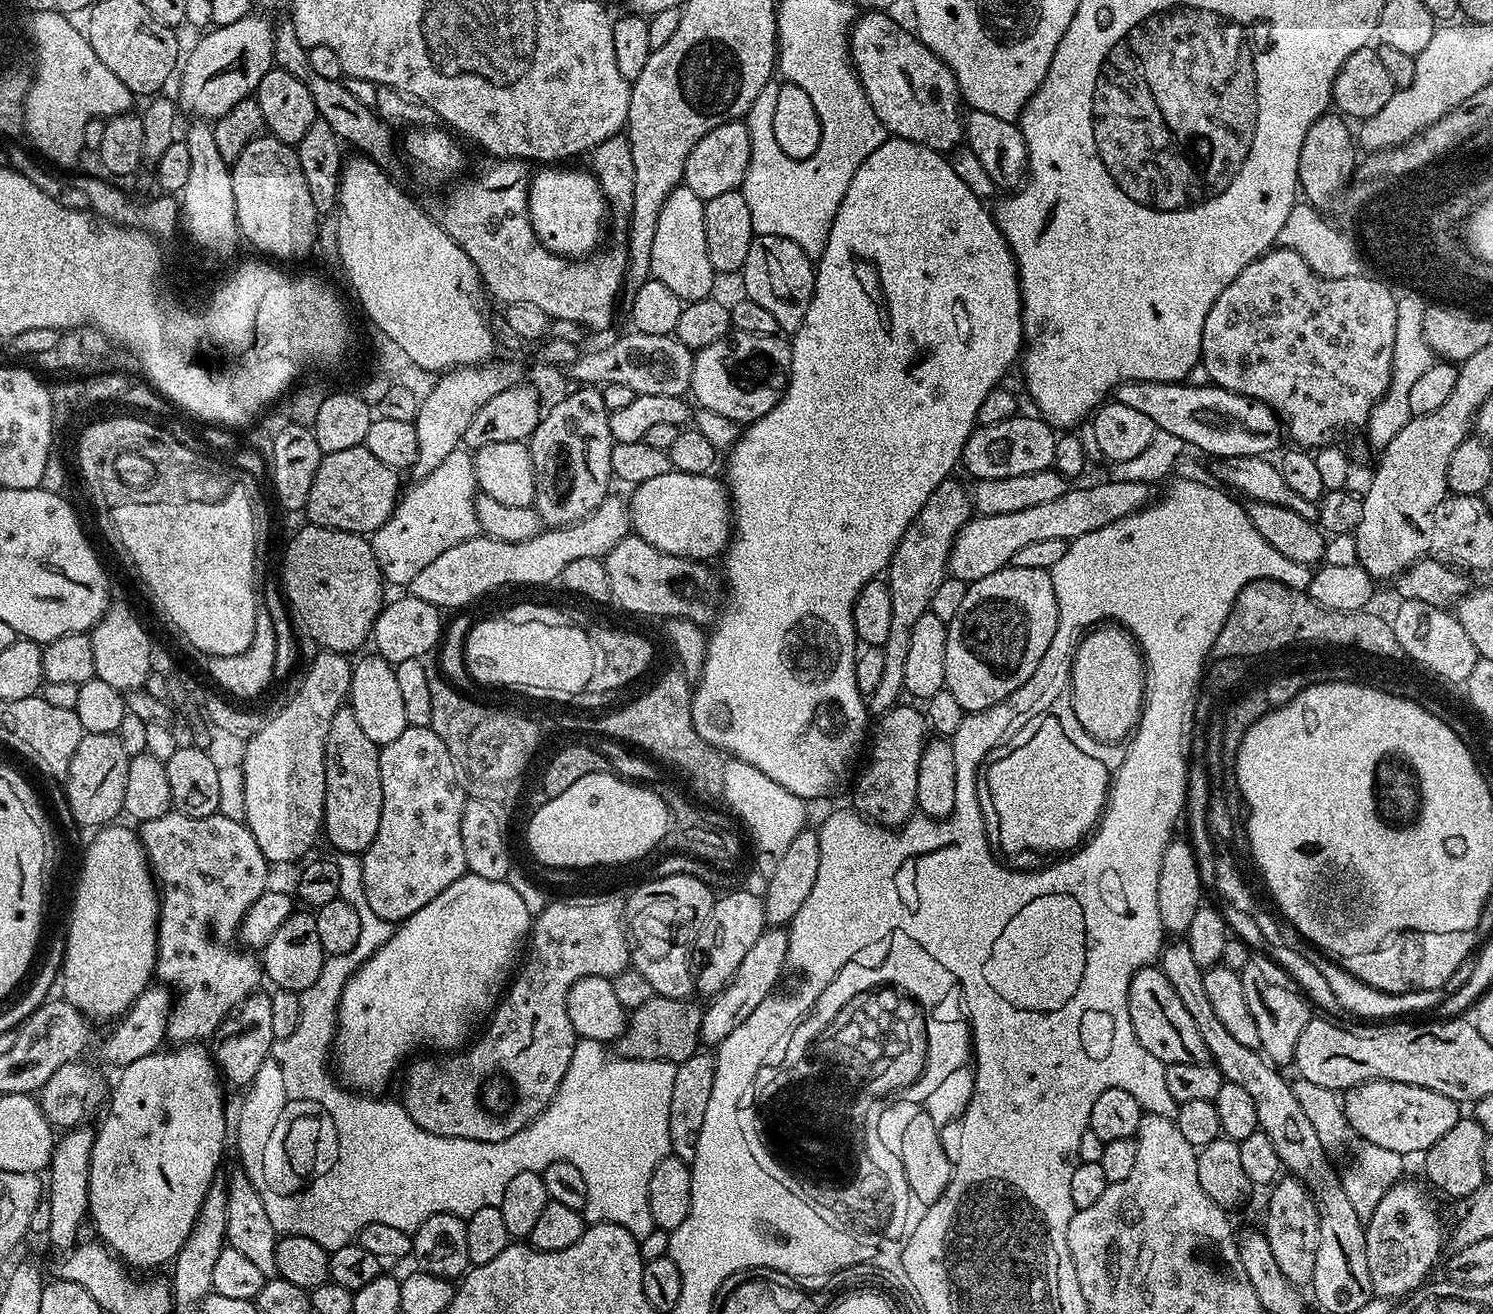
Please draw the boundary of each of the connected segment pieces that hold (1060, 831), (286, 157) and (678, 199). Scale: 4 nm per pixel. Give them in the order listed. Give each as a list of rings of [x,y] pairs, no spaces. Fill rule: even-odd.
[[[1045,720],[1044,725],[1033,734],[1033,740],[1024,745],[1024,748],[1017,749],[1012,756],[1000,761],[1000,764],[993,765],[989,783],[992,790],[986,795],[986,800],[990,805],[991,815],[992,812],[996,815],[994,836],[995,839],[996,836],[1000,839],[1002,851],[1064,854],[1075,849],[1097,827],[1110,791],[1110,771],[1102,762],[1090,758],[1078,750],[1074,743],[1066,740],[1059,724],[1054,720]]]
[[[261,134],[257,136],[254,142],[250,142],[250,146],[246,146],[246,150],[242,150],[242,154],[238,154],[238,158],[231,165],[233,192],[234,192],[234,206],[237,210],[237,226],[240,230],[241,237],[245,241],[247,239],[254,247],[257,248],[259,255],[264,258],[271,258],[276,262],[288,262],[284,260],[300,260],[308,251],[317,247],[316,235],[318,225],[318,213],[314,206],[314,198],[310,198],[310,190],[306,187],[306,174],[302,174],[302,166],[298,162],[298,154],[295,147],[286,142],[282,142],[274,135]]]
[[[681,186],[672,191],[670,198],[666,198],[662,214],[658,214],[654,246],[650,250],[650,266],[651,279],[674,290],[680,300],[707,300],[713,295],[712,283],[718,280],[718,274],[712,269],[710,254],[706,250],[704,201],[694,194],[694,190]]]

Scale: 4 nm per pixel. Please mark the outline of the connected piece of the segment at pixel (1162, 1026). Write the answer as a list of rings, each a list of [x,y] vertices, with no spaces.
[[[1158,966],[1136,971],[1128,991],[1128,1009],[1138,1042],[1142,1042],[1142,1046],[1146,1046],[1146,1050],[1166,1066],[1187,1060],[1204,1062],[1209,1059],[1206,1042],[1202,1042],[1202,1034],[1194,1018],[1190,1018],[1182,998],[1178,998],[1174,986],[1170,986],[1170,978],[1166,978]]]

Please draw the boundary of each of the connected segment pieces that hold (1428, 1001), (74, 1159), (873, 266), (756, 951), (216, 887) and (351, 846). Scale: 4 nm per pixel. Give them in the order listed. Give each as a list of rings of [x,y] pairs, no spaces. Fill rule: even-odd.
[[[1303,941],[1300,950],[1300,954],[1305,955],[1306,958],[1310,959],[1310,962],[1314,966],[1318,967],[1318,970],[1325,975],[1326,982],[1329,983],[1330,990],[1337,996],[1338,1004],[1342,1006],[1347,1015],[1358,1016],[1360,1020],[1371,1020],[1370,1018],[1378,1018],[1377,1020],[1390,1020],[1398,1018],[1400,1014],[1406,1014],[1410,1010],[1432,1010],[1437,1009],[1439,1004],[1447,999],[1450,993],[1456,993],[1470,980],[1472,974],[1474,974],[1474,959],[1469,958],[1463,960],[1458,964],[1458,969],[1454,970],[1450,976],[1452,980],[1452,986],[1442,991],[1441,988],[1435,988],[1434,990],[1428,991],[1416,991],[1416,992],[1405,992],[1403,994],[1390,994],[1388,992],[1380,991],[1370,985],[1365,984],[1358,978],[1348,973],[1339,966],[1337,962],[1333,962],[1321,949],[1316,948],[1315,945],[1311,945],[1308,941]]]
[[[77,1126],[65,1131],[55,1141],[52,1150],[50,1173],[52,1181],[46,1184],[46,1201],[50,1206],[50,1228],[46,1240],[59,1250],[67,1250],[77,1243],[76,1231],[88,1216],[88,1179],[90,1178],[90,1154],[92,1153],[93,1129]]]
[[[885,139],[884,144],[878,146],[878,150],[874,150],[874,154],[870,154],[870,158],[866,158],[866,162],[862,162],[858,174],[854,174],[854,178],[850,178],[850,186],[846,190],[846,198],[842,198],[842,206],[838,206],[838,214],[834,218],[834,226],[830,226],[830,238],[826,242],[826,250],[820,255],[818,263],[815,265],[816,285],[814,286],[814,294],[810,302],[810,310],[806,310],[806,318],[802,318],[802,326],[794,333],[790,340],[792,345],[792,361],[790,362],[790,374],[788,375],[788,389],[784,391],[784,396],[778,402],[778,406],[774,406],[774,410],[770,410],[770,414],[753,420],[751,424],[741,431],[740,437],[736,439],[736,444],[727,453],[728,480],[726,479],[726,484],[730,489],[732,527],[734,531],[728,541],[728,547],[722,553],[722,561],[724,560],[724,572],[722,571],[722,576],[726,581],[726,599],[723,601],[722,607],[719,609],[714,623],[711,625],[710,635],[706,640],[708,649],[704,655],[704,669],[695,681],[692,693],[692,721],[698,730],[698,734],[707,744],[712,745],[713,748],[727,754],[729,757],[757,767],[762,774],[773,779],[774,782],[785,787],[790,794],[796,795],[805,802],[820,800],[823,796],[830,795],[847,778],[848,763],[859,754],[860,743],[863,740],[865,743],[866,740],[864,727],[868,724],[870,713],[865,697],[858,690],[856,679],[854,678],[854,658],[856,657],[856,645],[858,643],[856,631],[854,630],[854,602],[863,588],[871,580],[877,579],[887,569],[888,563],[892,560],[894,550],[902,538],[902,534],[906,534],[910,522],[914,522],[914,518],[918,514],[918,510],[922,510],[926,498],[930,498],[930,494],[934,494],[934,490],[943,480],[947,480],[953,475],[952,467],[955,464],[957,467],[961,463],[966,442],[970,438],[973,428],[977,427],[978,406],[982,406],[982,401],[986,398],[986,394],[990,394],[990,390],[997,387],[1003,381],[1000,379],[1007,374],[1008,367],[1015,360],[1017,363],[1018,357],[1022,352],[1022,345],[1024,344],[1024,314],[1020,299],[1020,273],[1016,257],[1013,256],[1006,238],[1000,233],[1000,228],[995,222],[993,213],[989,209],[987,212],[984,206],[986,206],[985,201],[976,197],[973,191],[962,182],[961,178],[958,178],[949,161],[941,153],[909,140]]]
[[[768,926],[764,933],[750,946],[746,958],[742,958],[738,970],[732,975],[732,981],[717,996],[711,997],[703,1009],[704,1017],[700,1027],[700,1038],[705,1045],[715,1046],[736,1030],[750,1016],[751,1011],[758,1010],[758,1002],[762,1002],[773,991],[772,988],[786,972],[788,963],[788,933],[783,927]]]
[[[173,810],[162,814],[162,818],[143,821],[139,825],[138,835],[148,856],[153,877],[158,881],[160,898],[154,976],[157,981],[171,986],[178,993],[172,1013],[168,1016],[167,1039],[176,1040],[172,1042],[204,1042],[207,1036],[208,1039],[215,1037],[220,1024],[233,1008],[261,987],[261,961],[257,957],[255,960],[251,951],[235,952],[232,947],[237,947],[240,924],[244,921],[246,910],[250,910],[250,906],[254,906],[254,902],[258,902],[260,895],[269,887],[270,865],[262,850],[258,850],[258,842],[254,842],[254,834],[244,820],[219,814],[190,818]]]
[[[341,706],[334,710],[334,719],[330,722],[330,730],[326,730],[326,742],[324,743],[324,773],[326,774],[326,794],[324,795],[324,826],[323,835],[328,835],[330,843],[336,847],[337,853],[350,852],[353,854],[362,854],[374,842],[374,834],[378,834],[378,822],[382,822],[382,774],[378,770],[380,761],[381,745],[370,742],[370,737],[362,731],[362,725],[358,722],[358,717],[354,715],[351,706]]]

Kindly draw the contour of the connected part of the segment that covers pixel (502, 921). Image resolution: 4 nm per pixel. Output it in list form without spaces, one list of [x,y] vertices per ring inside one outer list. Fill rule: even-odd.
[[[466,874],[462,878],[458,878],[458,882],[446,886],[446,890],[442,890],[442,894],[438,894],[438,898],[434,898],[434,902],[426,902],[426,906],[422,906],[422,910],[418,910],[413,916],[409,916],[393,931],[392,936],[386,943],[365,964],[357,968],[356,973],[350,977],[342,990],[340,1005],[336,1007],[336,1023],[338,1027],[334,1041],[334,1072],[338,1077],[339,1083],[361,1094],[380,1094],[383,1093],[380,1091],[391,1082],[392,1075],[395,1074],[396,1067],[400,1064],[400,1059],[408,1055],[408,1057],[411,1057],[413,1055],[411,1052],[415,1048],[420,1048],[423,1044],[432,1043],[436,1050],[463,1049],[469,1043],[468,1035],[471,1034],[472,1027],[480,1019],[483,1021],[500,1003],[510,983],[510,977],[517,967],[522,945],[529,939],[533,923],[534,916],[528,912],[525,902],[522,902],[521,895],[506,880],[487,880],[471,874]]]

